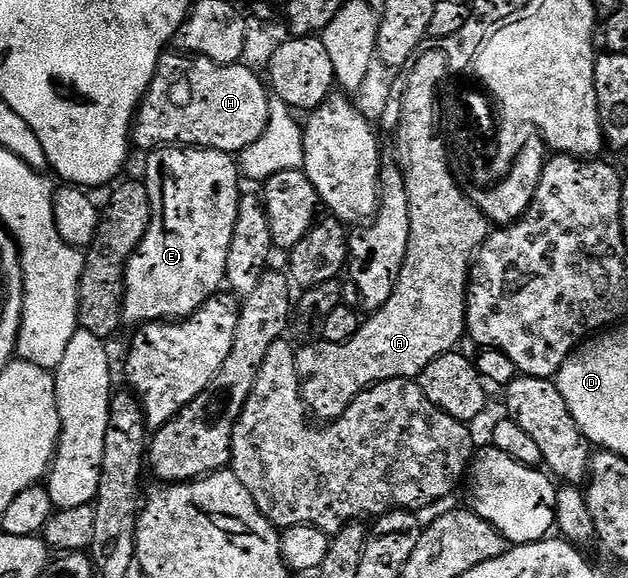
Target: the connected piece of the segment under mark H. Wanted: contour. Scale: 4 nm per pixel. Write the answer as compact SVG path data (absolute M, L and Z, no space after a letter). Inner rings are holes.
M189 53L170 54L163 54L154 80L138 105L132 128L132 143L135 148L143 147L143 152L149 153L160 147L181 145L234 155L248 149L248 145L260 141L264 129L268 129L272 95L259 72L258 76L252 68L245 67L245 62L242 61L217 63Z

